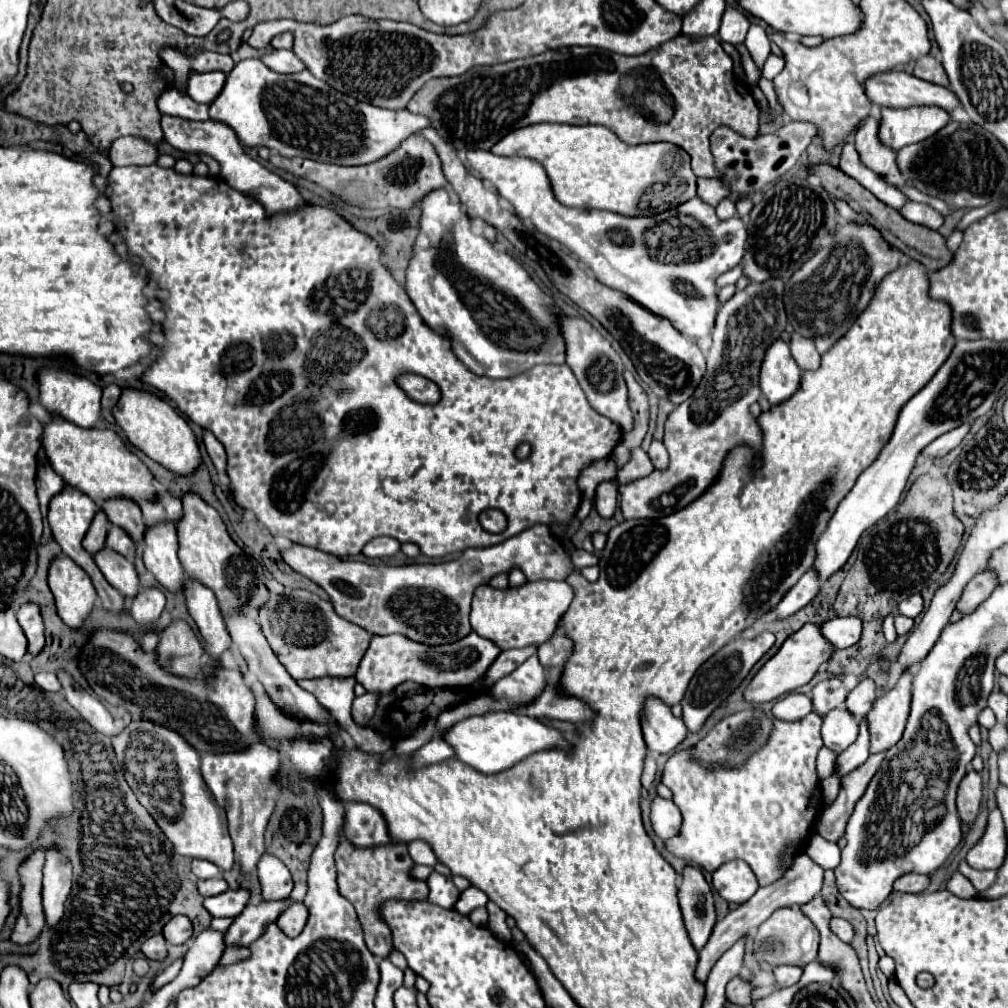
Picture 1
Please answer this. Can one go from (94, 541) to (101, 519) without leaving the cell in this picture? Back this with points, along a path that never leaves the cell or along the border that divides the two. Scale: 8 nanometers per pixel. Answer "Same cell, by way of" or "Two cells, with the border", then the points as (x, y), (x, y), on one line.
Same cell, by way of (95, 531)

